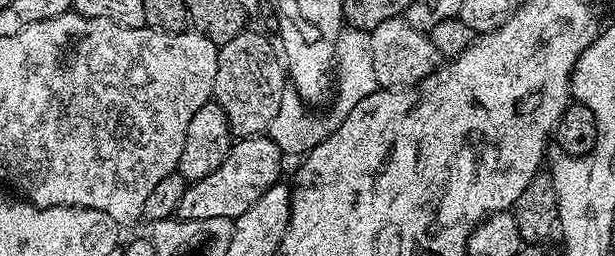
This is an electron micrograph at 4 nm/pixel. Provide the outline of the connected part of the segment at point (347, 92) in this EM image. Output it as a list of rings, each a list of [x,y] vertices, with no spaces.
[[[343,28],[338,33],[337,43],[334,45],[334,57],[336,74],[332,99],[334,105],[328,118],[308,114],[305,102],[292,87],[288,87],[281,95],[280,108],[276,111],[276,116],[269,124],[266,133],[277,143],[278,149],[283,154],[299,156],[309,153],[347,117],[348,111],[356,103],[377,92],[379,84],[372,66],[371,39],[367,30]]]

